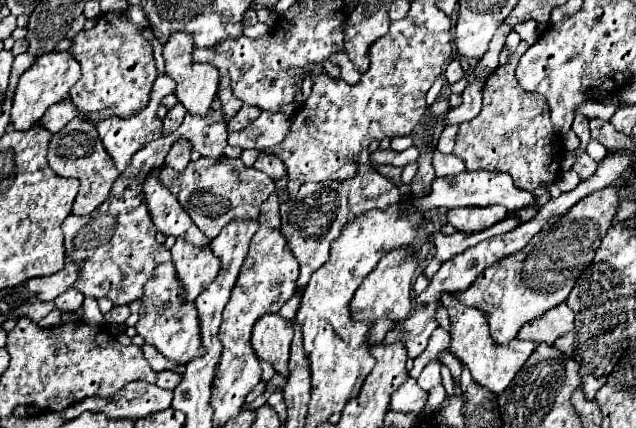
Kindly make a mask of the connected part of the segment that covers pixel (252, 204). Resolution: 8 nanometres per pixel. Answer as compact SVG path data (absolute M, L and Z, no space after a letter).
M200 157L198 161L190 161L184 171L174 171L168 165L158 169L158 179L164 187L168 187L192 221L200 227L200 231L214 239L224 225L236 219L252 219L260 217L260 205L274 193L274 179L256 171L254 167L246 167L242 161L232 157L208 159Z

